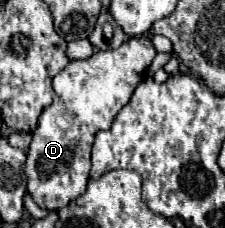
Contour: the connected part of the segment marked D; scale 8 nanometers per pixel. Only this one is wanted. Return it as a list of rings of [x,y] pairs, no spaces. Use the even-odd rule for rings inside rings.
[[[136,36],[128,38],[116,50],[96,52],[88,60],[70,62],[54,76],[56,98],[38,120],[24,168],[24,174],[28,176],[28,192],[40,208],[60,210],[84,194],[90,176],[94,134],[100,128],[112,126],[114,116],[130,102],[134,88],[144,80],[154,56],[156,50],[152,40],[148,36]],[[56,118],[62,118],[62,128],[56,124]]]

